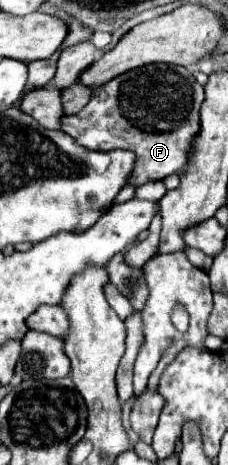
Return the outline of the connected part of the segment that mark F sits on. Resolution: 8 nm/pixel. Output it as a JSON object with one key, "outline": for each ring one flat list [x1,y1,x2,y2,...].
{"outline":[[148,64,130,72,116,76,114,80,106,82,104,86,94,88,92,100,88,106,74,114,62,118,62,130,70,134,80,146,90,151,110,152,116,149,132,150,136,152,136,168,130,178,130,184,142,186,152,180,164,180,172,174,182,174,184,166,188,164,188,150,192,150,192,138,200,132,200,106,204,102,204,88,196,82,192,72,184,66,172,64]]}

